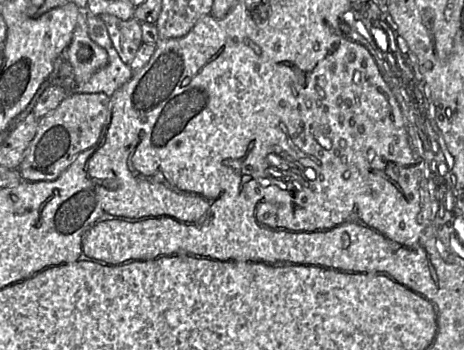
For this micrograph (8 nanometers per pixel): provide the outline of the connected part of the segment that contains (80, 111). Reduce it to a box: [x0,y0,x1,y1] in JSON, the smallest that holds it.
[18,92,110,181]

